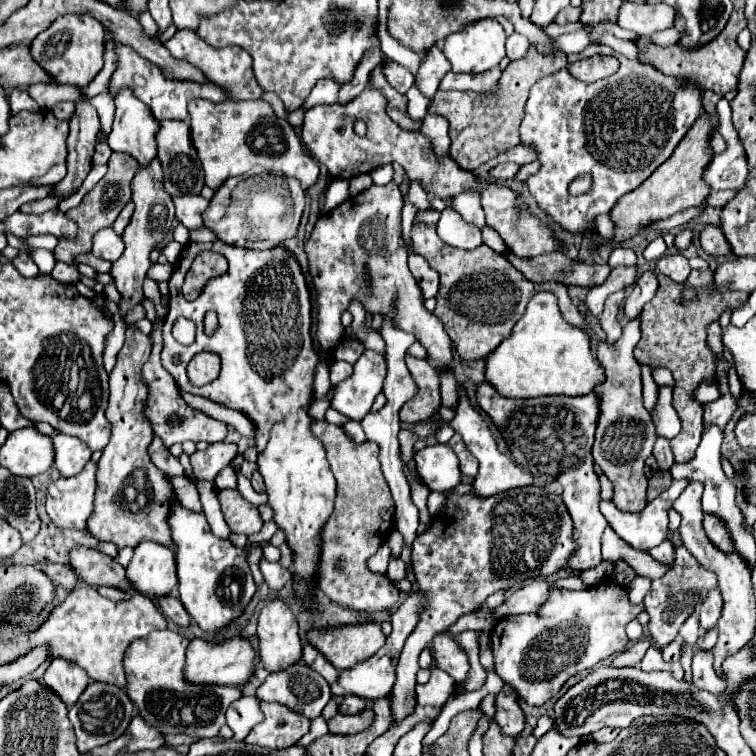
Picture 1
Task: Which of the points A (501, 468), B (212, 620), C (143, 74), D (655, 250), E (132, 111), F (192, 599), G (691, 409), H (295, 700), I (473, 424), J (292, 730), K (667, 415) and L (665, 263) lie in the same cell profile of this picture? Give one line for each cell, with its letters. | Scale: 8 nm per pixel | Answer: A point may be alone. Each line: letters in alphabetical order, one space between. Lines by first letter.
A I
B F
C
D
E
G
H
J
K
L

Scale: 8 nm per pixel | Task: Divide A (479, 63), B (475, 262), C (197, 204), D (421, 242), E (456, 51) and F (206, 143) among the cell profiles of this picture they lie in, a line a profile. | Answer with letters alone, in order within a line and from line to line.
A E
B D
C
F

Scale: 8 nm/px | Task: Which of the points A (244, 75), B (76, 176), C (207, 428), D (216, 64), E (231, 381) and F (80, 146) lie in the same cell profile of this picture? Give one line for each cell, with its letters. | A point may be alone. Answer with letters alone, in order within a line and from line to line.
A D
B F
C
E

